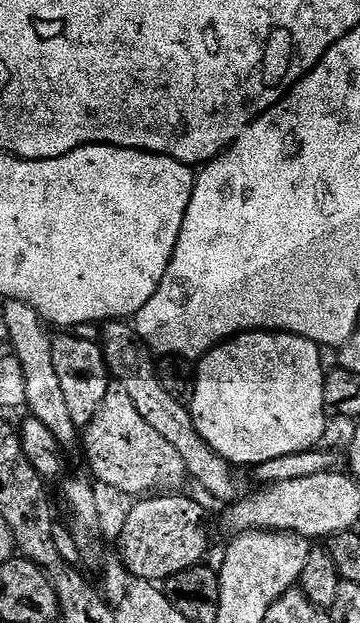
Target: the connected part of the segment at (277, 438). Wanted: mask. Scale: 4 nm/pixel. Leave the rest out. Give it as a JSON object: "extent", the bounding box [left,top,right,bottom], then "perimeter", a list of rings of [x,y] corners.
{"extent":[191,331,327,469],"perimeter":[[[247,331],[226,339],[224,343],[218,343],[206,355],[202,355],[196,364],[197,384],[195,385],[195,397],[191,404],[195,429],[199,429],[199,437],[203,437],[203,441],[207,441],[207,445],[211,445],[211,449],[215,449],[219,457],[223,457],[238,468],[252,469],[263,461],[275,461],[275,457],[287,457],[287,453],[312,451],[325,435],[327,412],[323,401],[323,385],[327,374],[326,368],[321,368],[321,363],[317,359],[285,359],[285,339],[287,340],[287,335],[283,331]]]}

